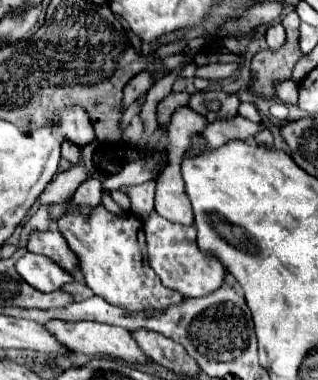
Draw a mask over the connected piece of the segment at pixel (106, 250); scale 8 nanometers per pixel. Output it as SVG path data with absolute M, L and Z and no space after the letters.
M104 205L96 207L90 217L70 211L58 221L58 229L70 249L78 255L86 285L110 305L128 311L164 311L166 307L184 301L180 293L164 287L158 275L150 269L144 225L134 213L128 211L122 217L116 217L108 213Z

